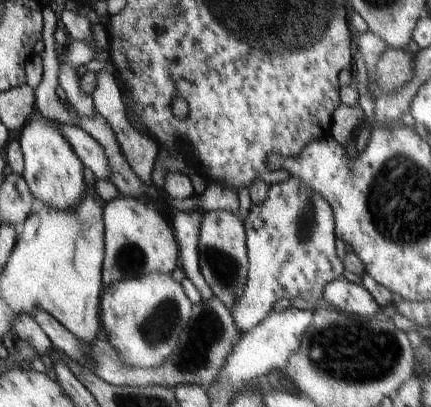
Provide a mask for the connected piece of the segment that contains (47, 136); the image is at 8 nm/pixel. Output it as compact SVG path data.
M47 117L30 120L22 128L19 144L24 156L23 178L34 198L57 210L71 210L82 202L84 193L83 163L71 145L60 135L56 122Z

